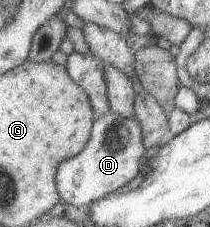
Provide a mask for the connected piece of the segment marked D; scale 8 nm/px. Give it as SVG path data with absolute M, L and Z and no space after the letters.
M114 111L101 114L95 121L91 141L86 149L76 157L64 160L57 171L57 186L61 195L61 201L67 205L82 206L92 205L97 199L105 198L112 192L117 192L124 185L128 185L140 171L140 159L147 155L146 144L143 140L143 127L137 118L118 115Z

